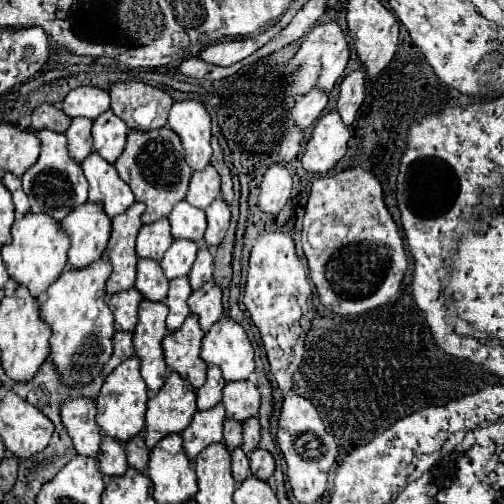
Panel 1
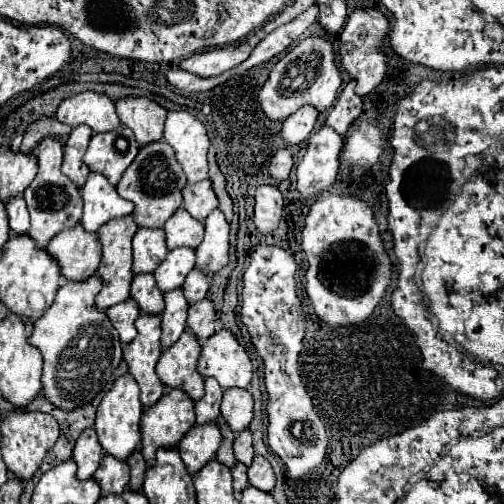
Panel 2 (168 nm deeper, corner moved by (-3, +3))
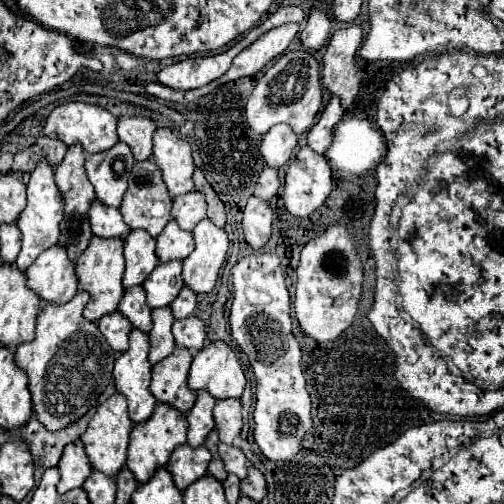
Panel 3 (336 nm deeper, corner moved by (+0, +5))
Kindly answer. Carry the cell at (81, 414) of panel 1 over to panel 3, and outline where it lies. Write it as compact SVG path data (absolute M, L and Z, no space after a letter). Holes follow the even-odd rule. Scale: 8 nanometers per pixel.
M80 439L66 445L62 459L58 463L58 471L60 471L60 483L56 485L58 493L66 493L70 489L82 487L82 481L92 473Z

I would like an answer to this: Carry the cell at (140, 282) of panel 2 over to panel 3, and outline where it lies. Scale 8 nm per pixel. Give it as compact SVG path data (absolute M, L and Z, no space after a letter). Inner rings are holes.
M136 285L134 289L126 289L124 297L116 309L126 317L134 329L140 329L142 333L150 333L152 329L152 319L150 319L150 309L146 305L146 293L142 285Z

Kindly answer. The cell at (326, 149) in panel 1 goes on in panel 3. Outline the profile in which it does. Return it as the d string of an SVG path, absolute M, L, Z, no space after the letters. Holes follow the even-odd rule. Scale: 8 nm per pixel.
M302 147L286 171L284 207L294 217L310 217L332 189L332 171L324 155Z

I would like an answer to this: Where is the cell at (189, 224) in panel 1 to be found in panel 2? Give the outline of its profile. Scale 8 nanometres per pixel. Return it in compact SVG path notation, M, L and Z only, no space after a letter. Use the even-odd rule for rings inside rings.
M179 207L171 219L167 219L165 223L165 235L167 235L167 247L175 249L175 247L197 247L203 239L203 223L193 219L193 215L189 215L183 207Z

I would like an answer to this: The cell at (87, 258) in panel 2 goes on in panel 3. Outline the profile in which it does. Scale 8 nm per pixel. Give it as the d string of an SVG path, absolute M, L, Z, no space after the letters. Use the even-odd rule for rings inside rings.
M62 245L46 249L46 253L26 269L26 279L28 287L36 291L44 303L64 303L78 293L74 263L70 263Z

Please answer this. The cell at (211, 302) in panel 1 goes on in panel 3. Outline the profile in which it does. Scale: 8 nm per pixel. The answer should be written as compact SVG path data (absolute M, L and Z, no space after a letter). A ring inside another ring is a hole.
M196 315L174 321L172 335L174 335L176 345L182 349L190 349L190 353L198 353L206 341L204 323Z

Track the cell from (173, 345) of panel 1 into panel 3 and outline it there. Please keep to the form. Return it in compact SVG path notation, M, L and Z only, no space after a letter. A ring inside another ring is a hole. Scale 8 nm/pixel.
M176 347L170 357L152 367L150 393L158 403L168 403L180 413L188 413L196 401L196 395L186 383L190 361L192 355L186 349Z

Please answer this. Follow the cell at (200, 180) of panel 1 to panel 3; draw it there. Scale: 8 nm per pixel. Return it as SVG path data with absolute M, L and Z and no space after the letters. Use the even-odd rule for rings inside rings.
M190 191L174 199L172 219L180 225L180 229L192 231L204 217L206 217L206 201L202 193Z

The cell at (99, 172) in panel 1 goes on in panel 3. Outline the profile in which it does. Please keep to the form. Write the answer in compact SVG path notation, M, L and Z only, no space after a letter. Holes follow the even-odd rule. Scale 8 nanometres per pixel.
M94 201L90 207L90 225L92 225L92 233L104 239L114 239L114 237L122 239L130 231L130 227L122 221L118 209L106 207L98 201Z

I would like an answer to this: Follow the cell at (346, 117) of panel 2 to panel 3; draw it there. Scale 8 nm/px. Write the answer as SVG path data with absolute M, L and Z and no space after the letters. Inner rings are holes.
M332 97L330 103L326 105L326 109L322 111L318 123L308 131L306 145L308 145L314 153L324 155L324 151L330 147L332 135L334 135L334 127L336 127L336 123L342 119L342 115L344 115L344 109L340 107L340 99L338 99L338 97Z

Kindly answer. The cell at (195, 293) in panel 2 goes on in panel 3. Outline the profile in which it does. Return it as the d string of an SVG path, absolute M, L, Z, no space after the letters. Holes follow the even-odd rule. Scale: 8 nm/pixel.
M184 287L184 289L182 289L182 293L180 293L172 303L170 303L170 309L172 309L174 319L190 317L190 315L194 313L194 309L196 309L196 303L198 303L196 293L194 293L194 291L190 291L188 287Z

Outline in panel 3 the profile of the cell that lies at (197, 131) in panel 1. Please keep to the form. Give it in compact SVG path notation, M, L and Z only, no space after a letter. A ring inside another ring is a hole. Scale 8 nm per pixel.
M168 127L156 129L152 137L152 155L158 169L162 169L162 177L172 199L194 189L194 161L190 143L186 139L178 137L176 131Z

